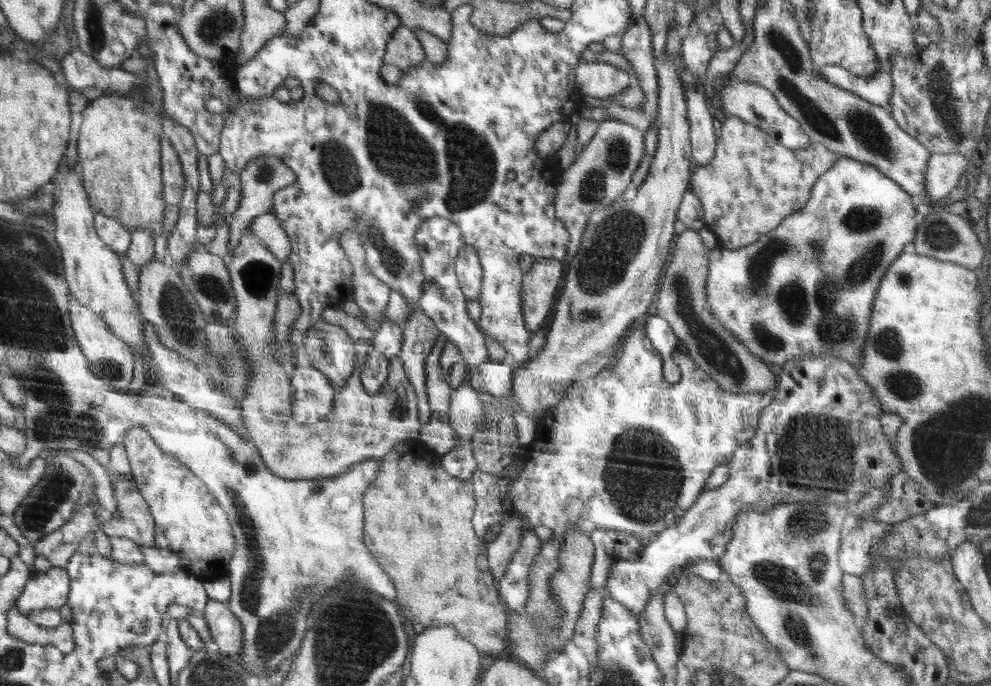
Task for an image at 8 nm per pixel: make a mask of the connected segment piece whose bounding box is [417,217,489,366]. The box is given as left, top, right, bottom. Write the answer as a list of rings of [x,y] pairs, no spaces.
[[[442,217],[427,218],[418,232],[418,248],[422,248],[422,260],[425,273],[423,294],[418,307],[427,314],[448,341],[460,349],[462,360],[467,365],[479,365],[489,358],[484,343],[484,335],[478,325],[469,317],[466,308],[466,296],[461,291],[455,262],[459,248],[464,244],[462,232],[457,224]]]

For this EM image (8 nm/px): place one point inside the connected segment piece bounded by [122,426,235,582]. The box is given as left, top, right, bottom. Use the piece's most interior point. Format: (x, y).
(198, 531)

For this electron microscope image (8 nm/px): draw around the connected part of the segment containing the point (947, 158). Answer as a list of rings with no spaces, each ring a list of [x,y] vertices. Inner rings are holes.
[[[959,152],[931,153],[925,172],[925,187],[931,204],[945,199],[954,189],[969,167],[970,157]]]

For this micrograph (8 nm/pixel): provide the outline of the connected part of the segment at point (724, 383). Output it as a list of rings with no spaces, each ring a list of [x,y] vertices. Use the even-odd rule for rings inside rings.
[[[686,229],[674,238],[672,261],[660,280],[662,288],[656,294],[653,314],[667,320],[675,335],[687,348],[687,355],[724,390],[734,393],[764,394],[777,386],[778,379],[770,366],[750,354],[729,330],[715,319],[709,310],[706,294],[708,253],[704,242],[694,229]]]

